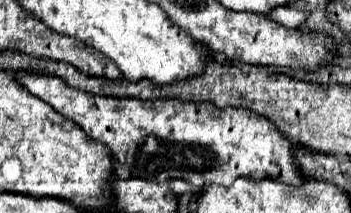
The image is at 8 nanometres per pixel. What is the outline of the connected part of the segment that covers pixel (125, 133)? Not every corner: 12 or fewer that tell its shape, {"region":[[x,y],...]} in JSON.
{"region":[[16,81],[134,177],[230,185],[302,173],[250,109]]}

